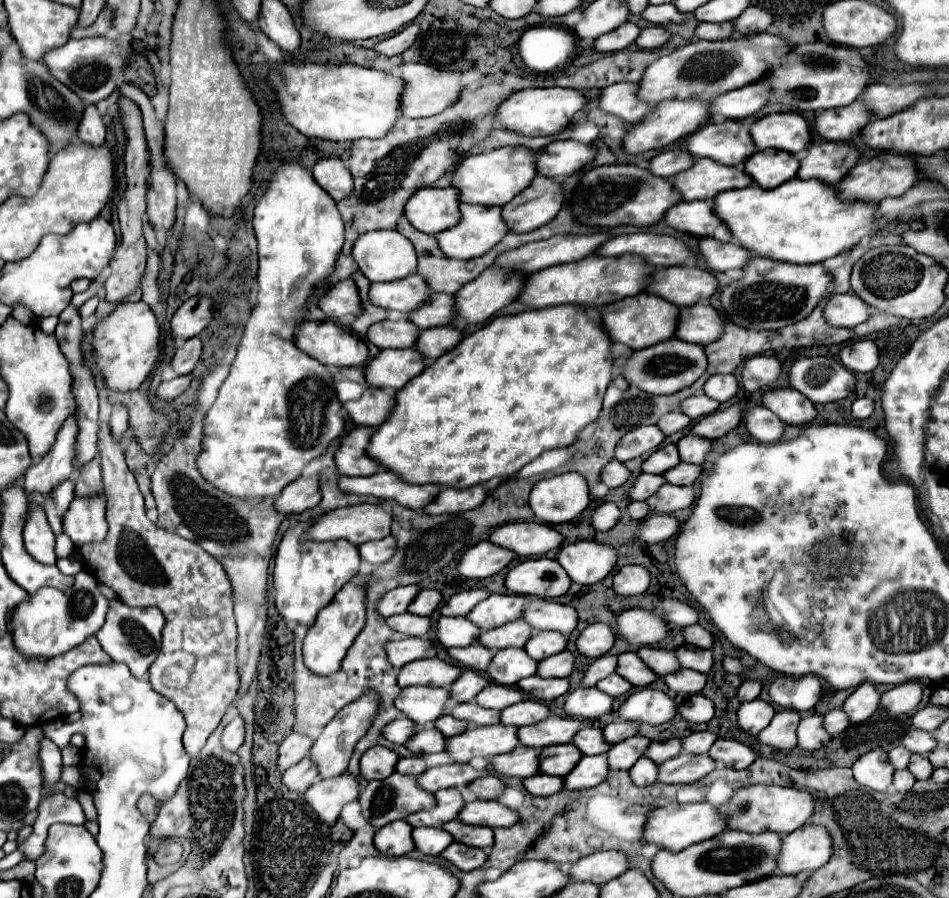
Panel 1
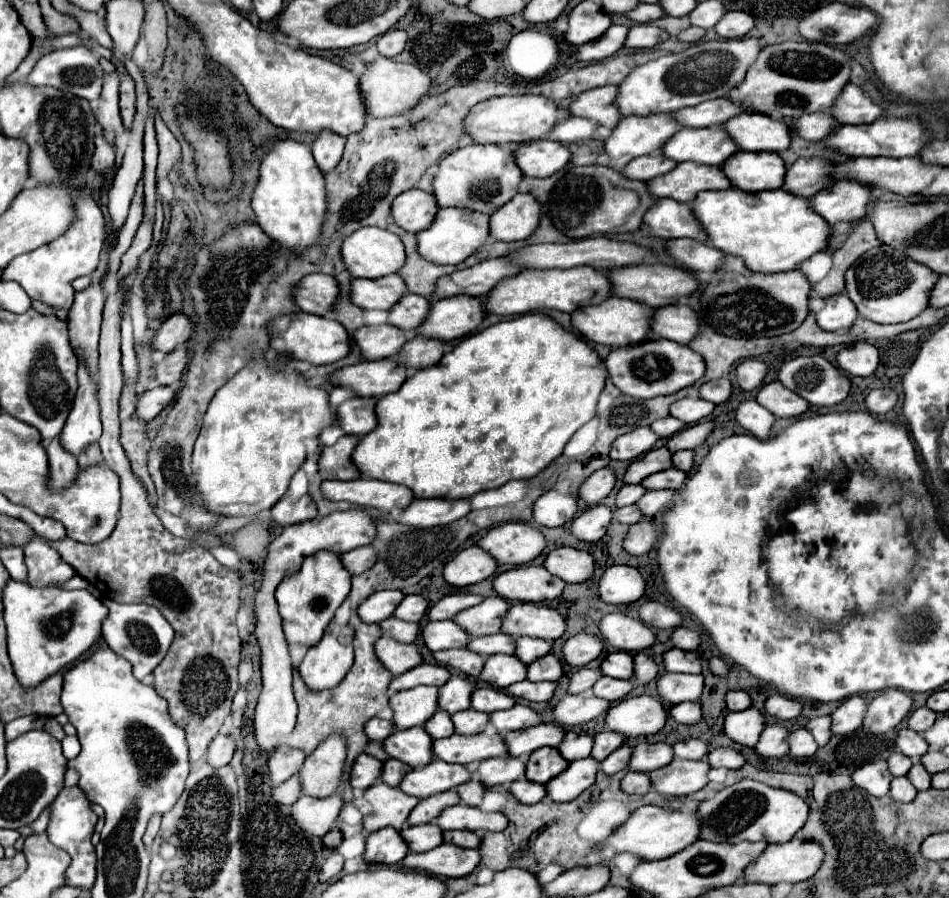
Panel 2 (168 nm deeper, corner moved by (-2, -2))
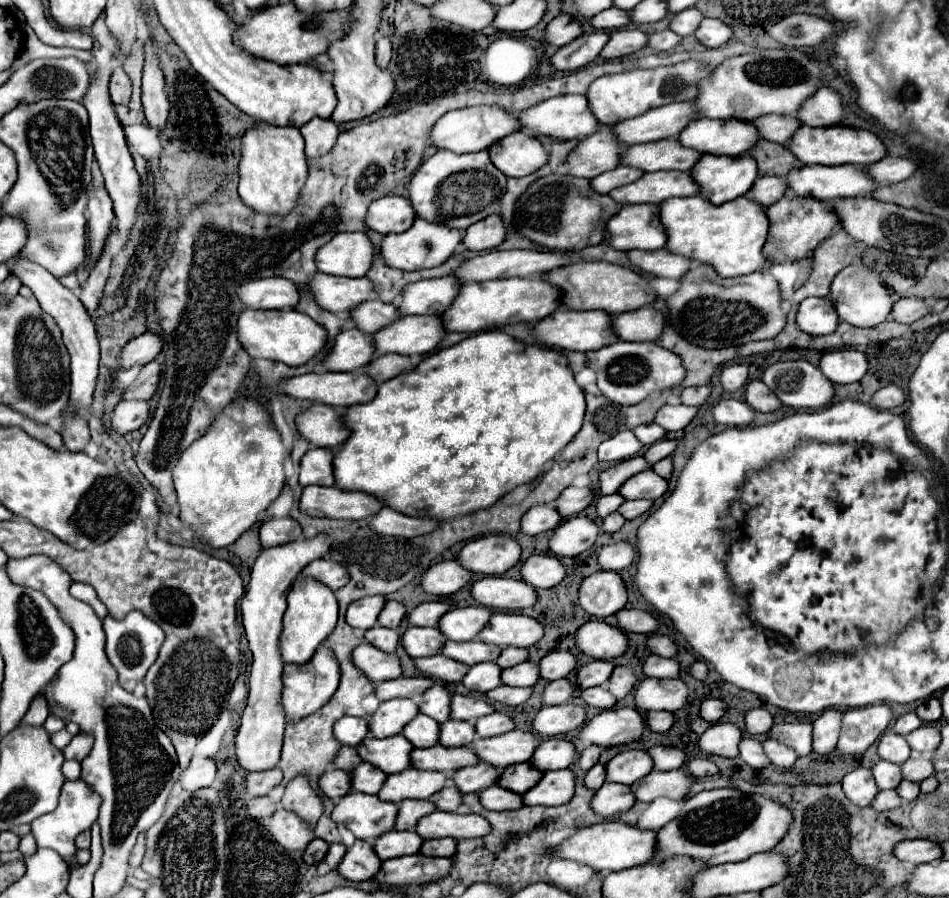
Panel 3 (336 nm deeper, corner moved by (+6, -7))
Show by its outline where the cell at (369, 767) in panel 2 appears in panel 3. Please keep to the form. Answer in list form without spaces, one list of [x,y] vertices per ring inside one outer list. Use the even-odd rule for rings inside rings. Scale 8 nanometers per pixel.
[[[347,770],[325,772],[325,776],[321,776],[319,780],[319,786],[329,798],[343,798],[351,790],[351,772]]]

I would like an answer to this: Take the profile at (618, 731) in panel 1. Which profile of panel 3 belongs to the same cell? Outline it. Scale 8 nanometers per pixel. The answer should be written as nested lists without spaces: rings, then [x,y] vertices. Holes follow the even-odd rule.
[[[591,744],[589,748],[585,748],[585,750],[581,752],[581,756],[579,756],[579,766],[581,766],[583,770],[589,770],[593,764],[599,762],[599,756],[601,756],[601,748],[597,748],[595,744]]]

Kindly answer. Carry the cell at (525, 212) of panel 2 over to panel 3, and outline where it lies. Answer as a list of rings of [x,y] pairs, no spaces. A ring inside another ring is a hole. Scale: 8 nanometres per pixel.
[[[501,214],[487,216],[477,224],[471,224],[465,230],[463,244],[467,250],[491,250],[503,244],[507,238],[507,226],[503,224]]]

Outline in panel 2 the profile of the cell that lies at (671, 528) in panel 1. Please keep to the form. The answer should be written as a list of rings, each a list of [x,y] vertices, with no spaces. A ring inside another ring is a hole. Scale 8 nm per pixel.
[[[641,521],[641,523],[629,527],[629,533],[623,541],[623,549],[635,557],[647,555],[651,551],[651,547],[655,545],[655,539],[657,539],[657,531],[655,531],[653,523]]]

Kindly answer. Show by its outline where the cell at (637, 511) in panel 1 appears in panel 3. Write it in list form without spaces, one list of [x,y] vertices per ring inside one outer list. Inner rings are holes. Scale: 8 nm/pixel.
[[[613,512],[603,520],[603,530],[605,532],[617,532],[623,524],[625,524],[625,518],[619,512]]]

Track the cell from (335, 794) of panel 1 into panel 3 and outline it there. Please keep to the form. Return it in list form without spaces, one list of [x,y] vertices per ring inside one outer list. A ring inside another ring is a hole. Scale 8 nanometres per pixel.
[[[283,808],[277,810],[269,820],[269,832],[285,850],[307,848],[307,844],[313,840],[313,830],[315,828],[309,828],[301,816]]]

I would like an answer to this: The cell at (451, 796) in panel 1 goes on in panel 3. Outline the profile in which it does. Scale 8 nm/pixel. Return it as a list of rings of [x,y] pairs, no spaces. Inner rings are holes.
[[[403,800],[399,804],[399,814],[397,814],[397,830],[415,830],[417,822],[435,812],[435,804],[431,800]]]

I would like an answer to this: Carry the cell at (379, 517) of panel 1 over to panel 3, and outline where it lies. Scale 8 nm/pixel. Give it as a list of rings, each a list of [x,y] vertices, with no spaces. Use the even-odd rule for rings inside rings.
[[[313,536],[313,540],[293,540],[289,544],[265,548],[251,568],[249,588],[241,600],[241,618],[243,628],[249,640],[249,650],[253,652],[251,676],[249,676],[249,702],[243,712],[243,722],[237,732],[237,760],[245,770],[269,770],[279,764],[283,732],[287,724],[287,716],[281,708],[281,692],[283,692],[283,660],[279,652],[281,638],[281,618],[287,608],[285,596],[309,562],[323,558],[329,550],[329,536]]]

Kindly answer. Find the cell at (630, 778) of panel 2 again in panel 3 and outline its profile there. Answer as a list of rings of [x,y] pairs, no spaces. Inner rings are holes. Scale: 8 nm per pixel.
[[[605,782],[597,792],[591,802],[593,810],[601,816],[613,816],[619,814],[621,810],[629,810],[635,804],[635,796],[629,786],[615,784],[615,782]]]

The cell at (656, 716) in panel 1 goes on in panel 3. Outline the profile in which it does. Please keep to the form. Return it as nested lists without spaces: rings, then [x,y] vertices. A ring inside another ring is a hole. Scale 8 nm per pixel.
[[[611,708],[583,726],[579,738],[597,746],[619,746],[643,736],[645,718],[637,708]]]

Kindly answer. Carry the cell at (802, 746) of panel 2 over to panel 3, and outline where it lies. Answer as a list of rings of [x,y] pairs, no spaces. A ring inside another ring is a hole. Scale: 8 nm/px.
[[[765,740],[763,742],[763,748],[765,748],[765,754],[769,756],[769,760],[775,764],[775,766],[783,766],[783,768],[791,768],[795,762],[797,762],[797,754],[791,752],[789,746],[781,744],[779,740]]]

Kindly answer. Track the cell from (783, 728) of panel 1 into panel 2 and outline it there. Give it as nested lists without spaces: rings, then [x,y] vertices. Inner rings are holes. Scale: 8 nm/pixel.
[[[767,725],[763,729],[763,733],[759,735],[759,741],[755,745],[755,753],[765,759],[787,755],[789,753],[787,735],[789,735],[789,731],[783,729],[781,725]]]

